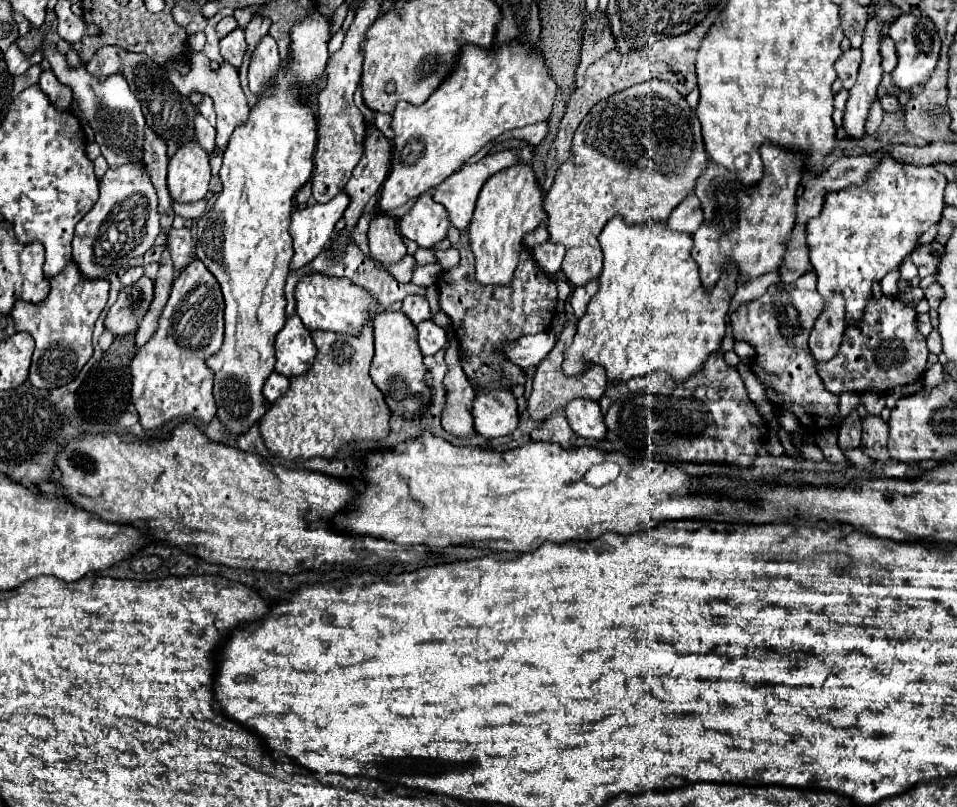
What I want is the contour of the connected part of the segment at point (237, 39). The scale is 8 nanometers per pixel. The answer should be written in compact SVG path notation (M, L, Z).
M236 28L234 32L230 32L228 36L224 36L220 40L220 56L230 62L232 66L240 68L242 58L246 52L246 40L244 40L244 30Z

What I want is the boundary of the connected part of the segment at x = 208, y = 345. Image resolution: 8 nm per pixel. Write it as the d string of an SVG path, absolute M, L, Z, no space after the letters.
M200 260L188 264L174 278L156 332L136 352L130 364L132 404L144 428L160 428L164 422L178 416L192 416L208 424L216 416L216 402L212 396L214 372L206 366L206 358L222 346L222 310L224 298L220 286Z

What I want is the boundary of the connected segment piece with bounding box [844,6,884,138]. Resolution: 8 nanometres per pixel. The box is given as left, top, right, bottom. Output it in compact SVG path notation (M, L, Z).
M868 6L868 22L864 28L862 64L858 70L858 80L850 90L844 112L844 128L850 130L852 138L864 136L864 122L870 104L876 100L876 90L882 80L882 56L880 56L880 38L884 34L884 22L876 16L874 8Z

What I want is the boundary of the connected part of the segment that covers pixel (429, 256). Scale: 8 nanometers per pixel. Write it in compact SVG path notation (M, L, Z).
M418 248L418 250L414 252L414 260L416 260L416 268L418 268L418 266L430 264L430 262L436 262L436 254L434 254L434 250Z

